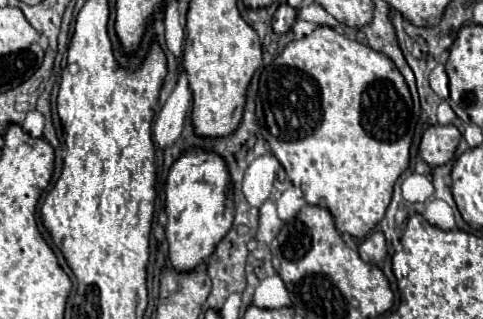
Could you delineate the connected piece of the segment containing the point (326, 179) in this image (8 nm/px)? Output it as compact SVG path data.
M317 27L311 35L299 39L299 41L291 41L283 49L283 53L271 65L265 67L265 71L261 73L259 91L257 91L257 99L255 101L257 101L257 119L259 119L261 135L269 143L273 155L279 159L283 169L287 171L287 177L291 179L291 183L301 187L303 199L309 205L317 205L317 207L329 209L333 219L335 219L335 227L341 233L349 233L355 239L367 237L371 233L371 229L383 219L383 215L385 215L385 211L387 211L387 207L391 203L393 185L399 179L399 175L405 173L405 169L409 165L409 147L411 147L411 139L413 139L413 131L415 131L415 113L413 113L411 93L409 93L409 87L407 87L403 75L397 71L397 67L393 67L393 61L387 55L381 55L379 51L373 51L367 45L361 45L357 41L347 39L345 35L337 33L331 27Z

